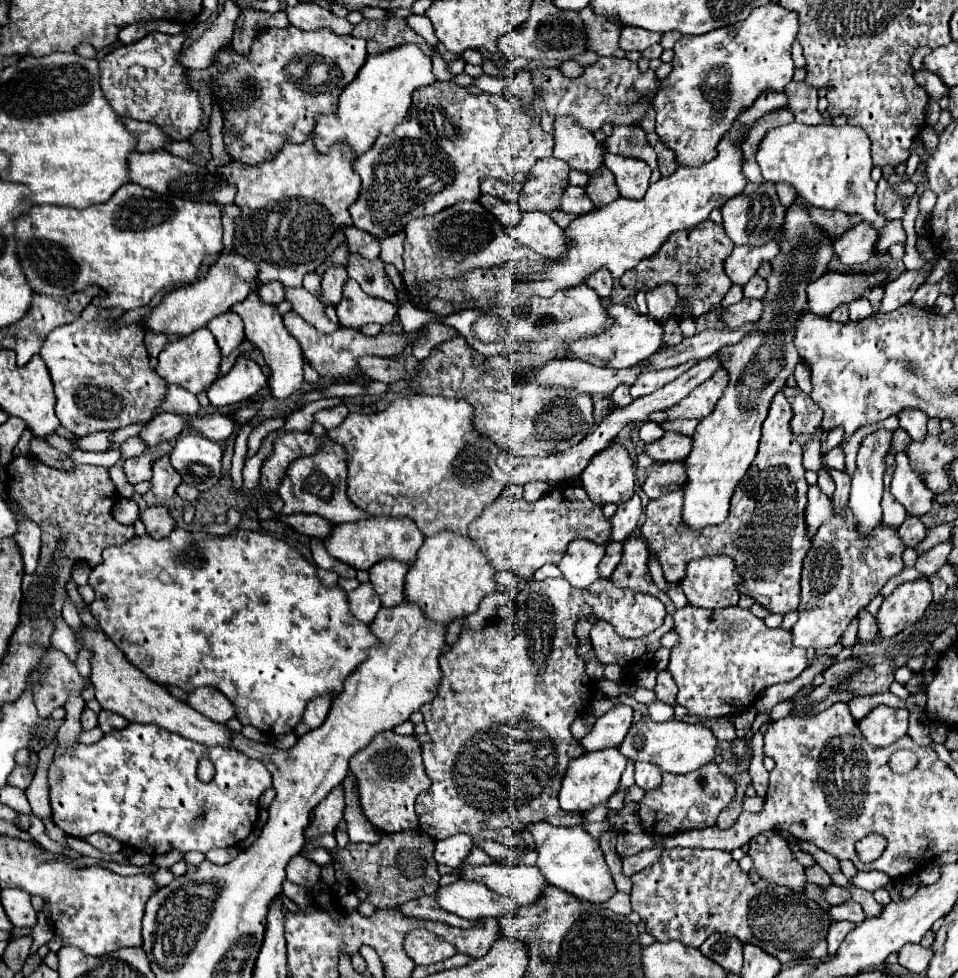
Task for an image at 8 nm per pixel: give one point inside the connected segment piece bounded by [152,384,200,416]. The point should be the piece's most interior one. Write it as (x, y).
(180, 401)

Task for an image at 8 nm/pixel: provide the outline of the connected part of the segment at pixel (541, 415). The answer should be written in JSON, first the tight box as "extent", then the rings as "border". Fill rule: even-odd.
{"extent":[412,336,594,456],"border":[[[458,336],[438,344],[422,362],[422,372],[412,380],[412,386],[422,394],[440,394],[462,398],[474,406],[478,432],[484,432],[500,448],[512,456],[548,456],[572,448],[586,438],[594,428],[594,406],[588,394],[566,388],[542,388],[534,382],[516,380],[518,372],[528,368],[504,356],[484,358],[466,338]]]}

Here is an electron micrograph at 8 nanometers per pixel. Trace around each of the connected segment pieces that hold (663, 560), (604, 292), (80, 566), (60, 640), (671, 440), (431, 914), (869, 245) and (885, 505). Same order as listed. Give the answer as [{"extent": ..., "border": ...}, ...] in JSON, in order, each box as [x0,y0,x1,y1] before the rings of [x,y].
[{"extent":[642,390,810,614],"border":[[[784,390],[776,392],[772,398],[768,418],[762,424],[762,438],[758,446],[758,454],[746,472],[746,476],[740,480],[740,484],[734,490],[732,504],[730,504],[730,516],[724,524],[718,526],[708,526],[700,532],[690,530],[684,526],[680,520],[682,512],[682,488],[662,496],[660,500],[652,500],[646,506],[646,522],[642,526],[642,534],[650,544],[650,552],[656,552],[660,556],[660,564],[664,570],[664,578],[668,582],[680,582],[684,578],[686,564],[694,558],[702,556],[714,556],[714,554],[728,554],[734,558],[738,572],[744,576],[744,584],[740,588],[742,594],[750,594],[766,606],[770,612],[776,614],[786,614],[788,610],[798,608],[800,602],[800,572],[802,572],[802,560],[810,548],[810,542],[806,538],[806,528],[804,528],[804,508],[806,508],[806,492],[808,484],[804,480],[804,466],[802,466],[802,448],[794,440],[790,432],[790,418],[792,410],[790,404],[784,396]]]},{"extent":[586,268,612,298],"border":[[[600,268],[600,272],[594,272],[592,276],[588,276],[586,280],[586,286],[596,290],[598,296],[602,298],[608,298],[610,296],[610,290],[612,290],[612,274],[610,272],[604,272],[604,268]]]},{"extent":[72,562,90,586],"border":[[[78,562],[72,570],[72,580],[78,586],[84,586],[84,584],[88,584],[88,576],[90,576],[90,566],[86,562]]]},{"extent":[52,618,76,662],"border":[[[58,618],[56,620],[56,630],[52,634],[52,646],[60,652],[64,652],[72,662],[76,660],[76,644],[74,644],[74,636],[72,636],[72,630],[68,628],[68,624]]]},{"extent":[644,432,692,462],"border":[[[666,432],[660,440],[646,444],[644,454],[650,456],[654,462],[676,462],[688,456],[690,444],[692,444],[690,436],[684,436],[678,432]]]},{"extent":[396,896,479,929],"border":[[[424,896],[418,900],[410,900],[402,906],[396,906],[404,916],[408,918],[418,918],[418,920],[436,920],[436,922],[446,922],[450,926],[469,929],[476,926],[479,920],[467,920],[456,916],[456,914],[448,914],[442,908],[436,906],[434,896]]]},{"extent":[834,222,876,266],"border":[[[860,222],[858,226],[850,228],[844,236],[840,236],[840,240],[836,240],[834,246],[834,254],[840,258],[840,262],[844,266],[856,266],[856,264],[864,264],[874,250],[876,244],[876,230],[866,224]]]},{"extent":[882,490,906,528],"border":[[[886,490],[884,492],[884,498],[882,498],[882,510],[884,510],[884,526],[890,526],[890,528],[900,528],[902,522],[906,520],[906,512],[904,512],[904,506],[900,502],[896,502],[896,498]]]}]

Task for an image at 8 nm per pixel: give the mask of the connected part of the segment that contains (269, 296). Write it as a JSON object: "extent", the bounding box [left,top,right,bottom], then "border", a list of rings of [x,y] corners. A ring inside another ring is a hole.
{"extent":[258,282,284,304],"border":[[[268,282],[268,284],[260,284],[258,286],[258,296],[264,304],[280,304],[284,300],[284,290],[280,282]]]}

